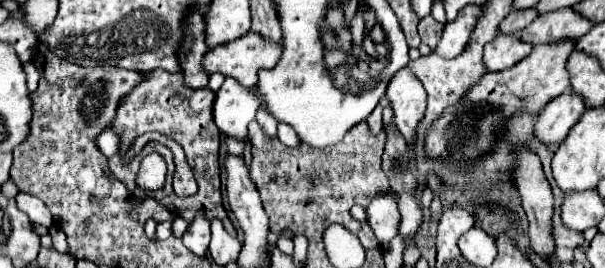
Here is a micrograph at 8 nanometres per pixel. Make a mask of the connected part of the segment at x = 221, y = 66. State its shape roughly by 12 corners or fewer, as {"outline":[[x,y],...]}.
{"outline":[[247,33],[205,53],[205,73],[243,87],[275,67],[281,45]]}

